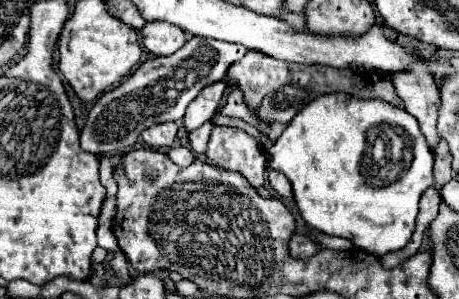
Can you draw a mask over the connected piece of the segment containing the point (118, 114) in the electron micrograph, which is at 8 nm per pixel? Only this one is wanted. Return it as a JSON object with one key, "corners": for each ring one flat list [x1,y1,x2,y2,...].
{"corners":[[191,37,173,55,147,59,119,87,105,93,89,111,85,127,81,129,81,149,89,153,129,149,143,129,165,121,179,121,193,97,197,97,203,87,221,81,227,75,227,69,245,53,247,49,241,45,225,45,215,39]]}

